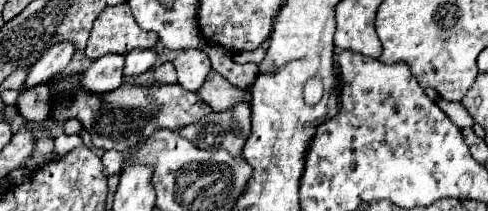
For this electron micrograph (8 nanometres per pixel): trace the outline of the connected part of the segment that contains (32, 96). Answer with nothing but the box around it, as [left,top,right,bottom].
[17,84,53,124]

